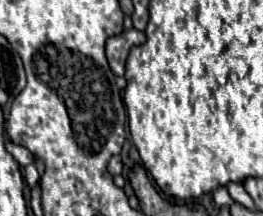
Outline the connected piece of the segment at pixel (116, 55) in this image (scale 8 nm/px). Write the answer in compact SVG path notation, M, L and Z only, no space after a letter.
M129 29L117 37L107 39L105 51L107 51L107 59L109 59L109 65L111 65L115 75L123 75L123 67L125 67L125 61L127 61L131 47L143 45L145 41L147 41L145 33L137 31L137 29Z

